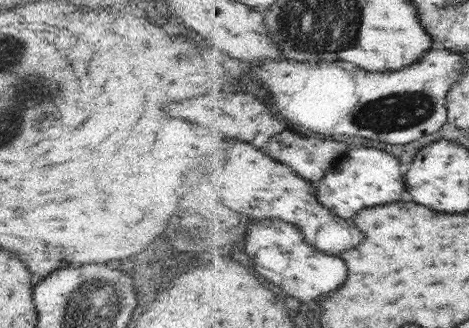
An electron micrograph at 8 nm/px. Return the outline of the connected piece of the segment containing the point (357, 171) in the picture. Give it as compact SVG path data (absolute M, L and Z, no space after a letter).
M354 148L346 152L338 166L326 173L326 178L314 181L322 204L342 218L352 219L366 207L378 207L401 200L402 194L410 192L408 178L402 170L402 162L380 148Z

